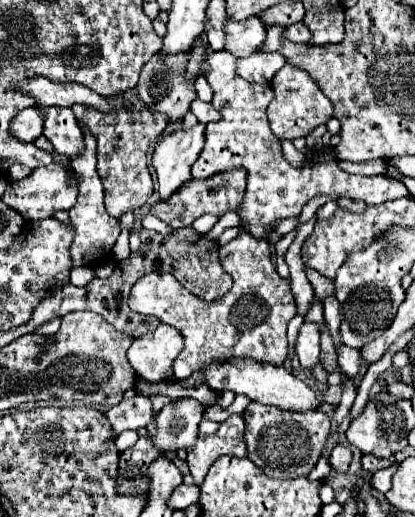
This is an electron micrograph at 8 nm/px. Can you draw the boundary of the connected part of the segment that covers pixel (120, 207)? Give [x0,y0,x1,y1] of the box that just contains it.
[73,103,167,217]

